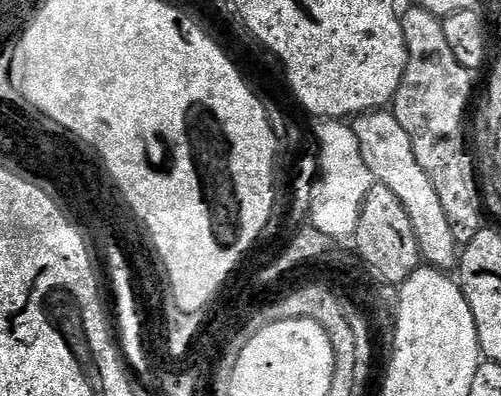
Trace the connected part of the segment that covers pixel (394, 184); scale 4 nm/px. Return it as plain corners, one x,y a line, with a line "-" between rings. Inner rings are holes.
388,109
371,110
368,114
354,117
351,122
355,136
363,152
363,164
373,174
374,183
391,188
395,196
399,196
399,204
407,210
411,218
411,228
415,228
415,240
419,244
422,259
430,267
442,272
449,272
458,265
459,244
455,236
451,236
451,224
447,224
447,212
443,212
443,204
439,204
439,195
427,180
427,172
419,168
419,160
415,160
415,148
411,148
411,136
403,132
403,124

